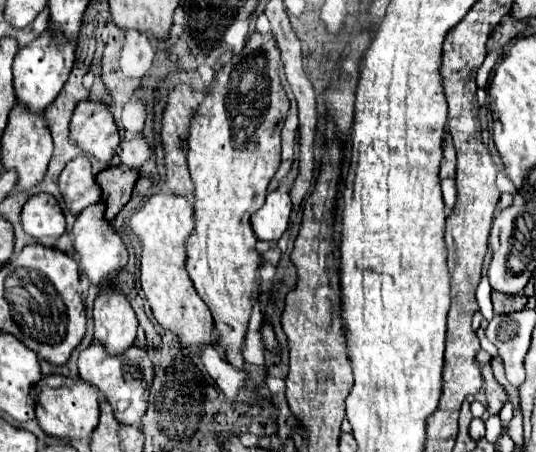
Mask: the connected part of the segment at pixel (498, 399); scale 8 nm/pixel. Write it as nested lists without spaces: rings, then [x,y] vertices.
[[[485,365],[485,367],[481,369],[481,373],[485,373],[487,411],[490,415],[499,414],[503,407],[503,403],[508,401],[508,395],[505,389],[495,381],[495,377],[491,377],[491,367],[489,367],[489,365]]]

